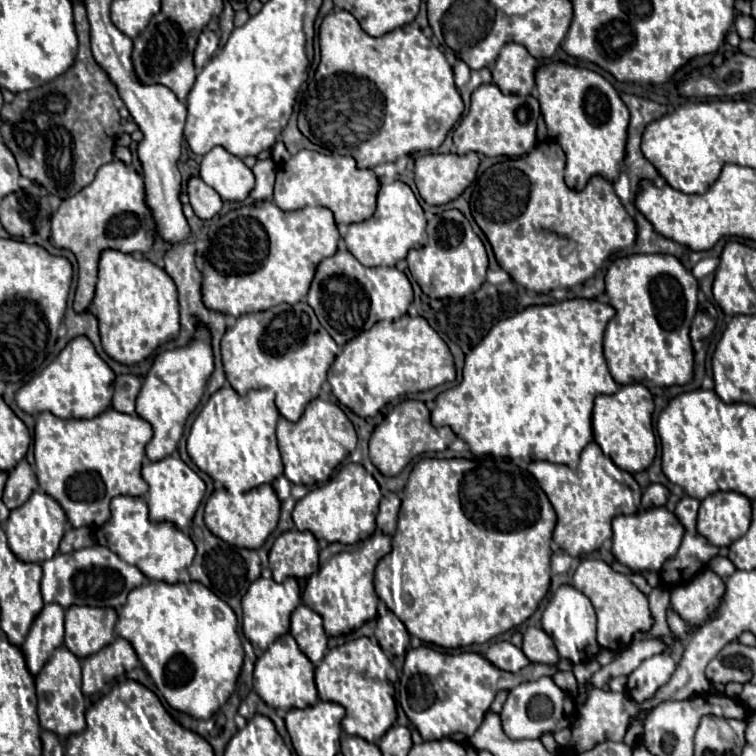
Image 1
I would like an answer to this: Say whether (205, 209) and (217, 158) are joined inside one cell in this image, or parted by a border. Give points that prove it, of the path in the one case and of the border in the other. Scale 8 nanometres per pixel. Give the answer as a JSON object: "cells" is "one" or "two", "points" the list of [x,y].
{"cells":"two","points":[[198,177],[201,177],[201,180],[207,186],[211,186],[221,196],[221,200],[224,201]]}

